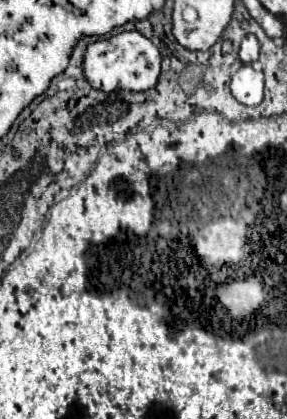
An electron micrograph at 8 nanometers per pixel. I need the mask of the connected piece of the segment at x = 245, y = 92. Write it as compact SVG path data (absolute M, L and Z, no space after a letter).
M241 65L241 69L233 75L231 81L231 91L237 101L243 105L259 105L263 101L263 91L265 91L265 81L263 73L253 69L253 65Z

